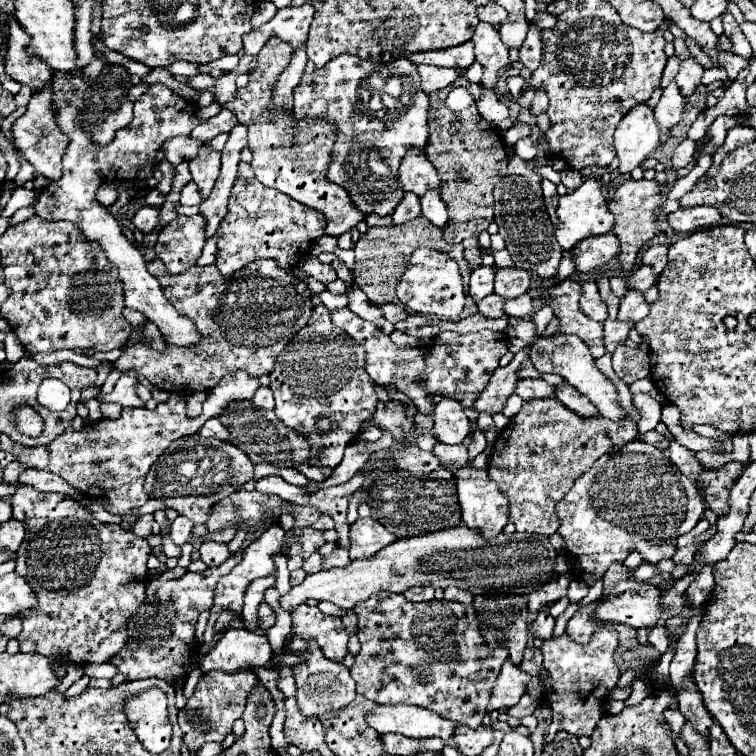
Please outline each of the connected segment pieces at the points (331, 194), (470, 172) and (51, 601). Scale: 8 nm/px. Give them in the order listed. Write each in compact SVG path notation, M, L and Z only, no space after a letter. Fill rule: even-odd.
M271 37L257 55L257 67L249 73L247 87L237 89L235 99L231 103L227 103L227 109L233 111L239 119L239 123L247 125L247 129L249 129L249 147L253 151L251 167L255 171L255 177L263 185L275 187L277 191L289 195L291 199L323 213L327 219L325 233L337 237L337 235L343 235L345 231L349 231L351 227L355 227L359 221L363 221L367 217L367 213L361 213L353 205L349 193L345 193L345 189L341 185L331 183L327 179L327 163L317 165L313 161L313 157L309 157L311 153L307 153L311 137L325 135L325 129L335 129L333 123L323 121L323 119L311 121L311 117L295 119L287 111L277 109L271 113L271 109L269 109L269 105L273 101L275 83L277 83L279 75L283 73L283 69L287 67L287 63L291 61L291 55L293 55L291 43L287 43L279 37Z
M459 77L455 83L449 87L435 91L429 95L431 105L429 105L429 141L425 147L425 153L433 167L439 173L441 187L439 193L447 205L449 211L449 225L445 227L445 239L449 243L461 243L465 247L465 259L469 261L469 267L475 269L481 265L483 249L479 247L479 233L489 227L493 221L493 189L505 177L507 173L507 147L503 141L501 131L491 125L487 119L483 119L477 111L475 105L461 113L453 113L451 109L445 107L447 93L455 87L463 85L473 99L477 101L481 97L481 83L469 83L465 77ZM459 123L459 129L451 133L451 127ZM493 129L493 133L491 133Z
M23 485L19 487L19 491L11 497L11 505L13 505L13 517L19 519L23 525L25 525L26 535L25 541L21 543L19 551L17 551L17 573L21 577L25 577L31 585L31 589L35 591L35 597L37 597L37 605L31 609L22 612L22 631L19 633L19 645L21 645L21 651L23 653L41 653L49 659L57 659L57 655L61 653L67 653L71 655L69 659L73 663L105 663L109 661L113 655L117 655L125 645L127 645L127 639L129 639L129 621L133 621L133 617L137 615L137 609L143 605L145 601L145 579L147 579L147 567L145 567L145 561L151 553L147 541L143 537L137 537L133 533L133 529L125 529L121 525L111 525L111 523L101 523L93 517L91 509L81 505L79 501L67 497L67 495L61 495L61 493L41 493L41 491L35 491L33 487L29 485Z

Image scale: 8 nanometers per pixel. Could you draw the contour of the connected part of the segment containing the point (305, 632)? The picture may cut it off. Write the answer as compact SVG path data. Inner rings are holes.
M301 605L301 609L293 613L293 631L301 639L317 643L327 659L341 663L347 655L349 635L343 627L341 617L323 615L317 607Z

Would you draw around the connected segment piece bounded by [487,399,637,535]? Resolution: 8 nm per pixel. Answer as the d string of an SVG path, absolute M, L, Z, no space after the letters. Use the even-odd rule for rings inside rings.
M531 399L497 435L491 457L493 469L487 469L487 473L499 489L509 495L509 521L517 531L553 535L561 525L555 505L573 487L575 479L591 469L599 457L619 451L635 437L637 423L633 419L611 421L603 415L581 417L557 399Z

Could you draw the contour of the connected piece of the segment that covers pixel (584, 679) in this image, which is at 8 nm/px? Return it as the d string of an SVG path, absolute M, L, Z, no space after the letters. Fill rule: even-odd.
M597 629L589 645L577 645L569 637L549 639L543 643L543 667L549 671L545 685L545 699L551 703L553 713L561 713L561 729L577 737L591 735L597 721L603 717L599 711L599 701L617 685L619 673L613 663L613 651L617 647L617 633L613 629Z

